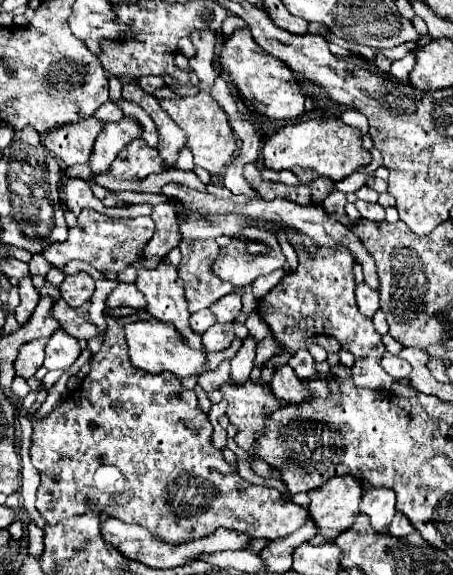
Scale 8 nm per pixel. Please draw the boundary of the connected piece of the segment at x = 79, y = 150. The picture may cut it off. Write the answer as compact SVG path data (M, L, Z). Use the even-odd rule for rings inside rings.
M91 115L89 119L79 119L79 123L67 123L55 131L49 131L43 139L43 145L67 167L87 163L91 157L91 147L95 145L101 129L103 123Z

